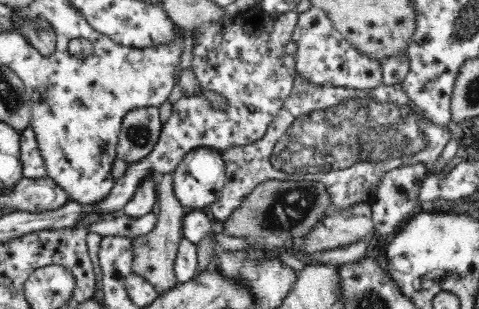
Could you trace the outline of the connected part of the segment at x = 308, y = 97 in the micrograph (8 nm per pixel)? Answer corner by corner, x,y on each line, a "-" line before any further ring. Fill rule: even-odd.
295,71
292,76
294,85
291,93
279,115
270,124
267,135
255,144
251,143
241,149
227,149
227,153
222,154
226,166
226,181
225,186
220,190
219,197
208,207
212,218
224,222
241,205
244,197
247,197
261,183
269,180
297,179
299,182
299,179
305,179
307,183
315,182
325,186
327,196
329,196
329,209
319,219
321,221
325,216
333,212
341,212
355,204
372,205
373,199
378,195
378,187
389,171
395,171
399,167
424,165
428,174
435,173
434,166
438,163
437,155
435,157
423,155
421,159
419,155
427,153
429,147
435,149
435,145
441,145
443,149
448,145
452,134
447,125
439,125
439,127
447,127
445,129
447,139
439,139
439,143
435,143
437,139
433,137
433,143
429,143
427,133
420,126
424,120
421,118
419,109
415,105
412,107
403,105
403,97
387,95
387,86
352,90
331,85
313,85
310,81
303,79
298,71
-
353,143
358,145
357,150
353,149

